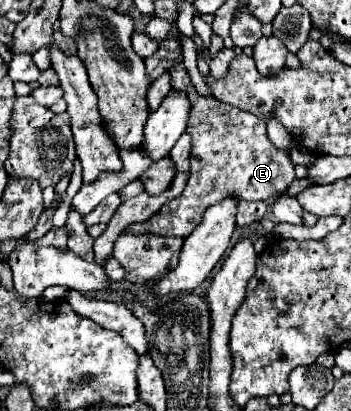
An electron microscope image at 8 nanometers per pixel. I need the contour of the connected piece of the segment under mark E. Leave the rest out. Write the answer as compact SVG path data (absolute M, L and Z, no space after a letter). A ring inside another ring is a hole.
M182 64L174 66L168 74L172 76L172 90L186 92L190 100L190 118L186 128L186 134L192 138L188 182L180 196L166 202L152 218L128 226L126 232L134 236L156 234L186 238L200 224L204 210L224 196L236 194L240 200L248 202L272 202L274 196L284 194L296 178L294 164L288 152L278 150L268 140L266 122L260 120L260 116L232 108L230 104L220 104L220 100L212 96L198 94Z

